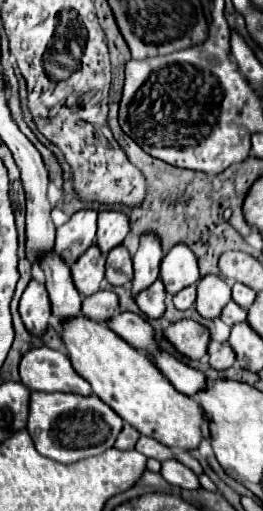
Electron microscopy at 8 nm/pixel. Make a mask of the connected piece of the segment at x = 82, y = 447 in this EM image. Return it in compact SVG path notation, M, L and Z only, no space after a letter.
M31 392L27 432L33 438L37 452L55 462L73 464L103 454L105 450L113 448L121 426L123 420L95 394L85 398L79 394L63 392Z

